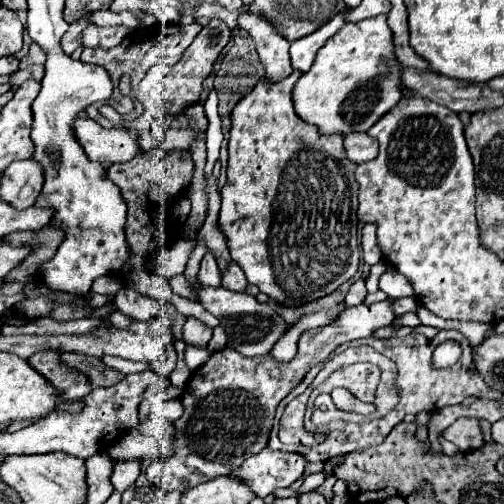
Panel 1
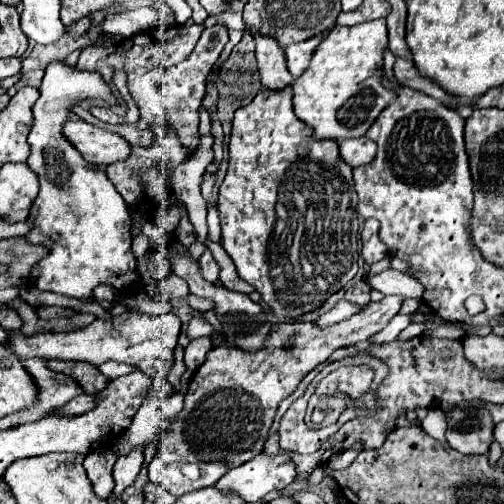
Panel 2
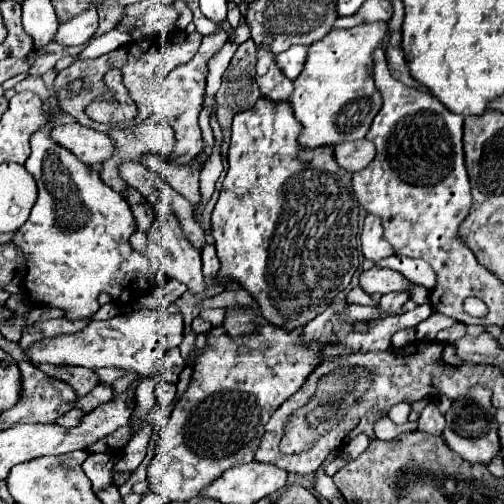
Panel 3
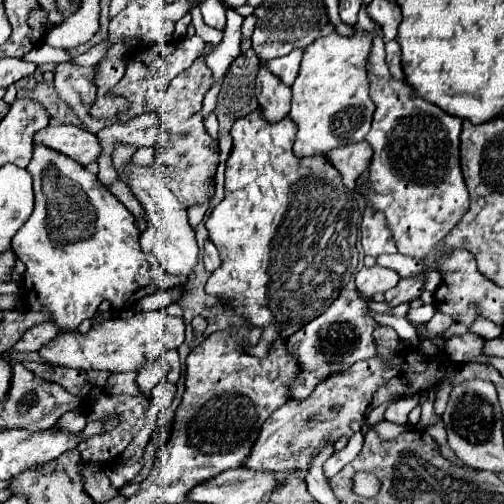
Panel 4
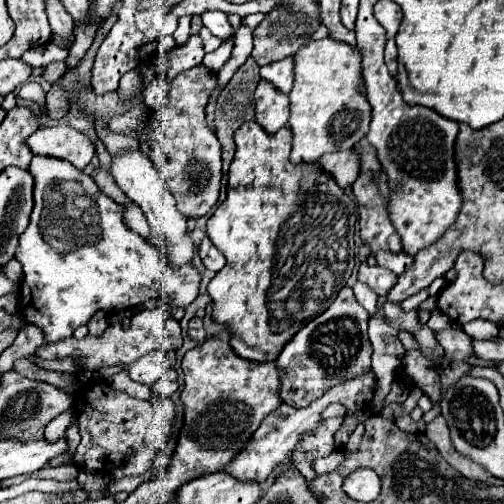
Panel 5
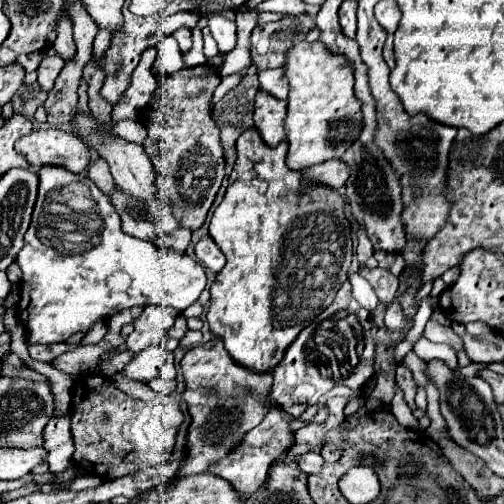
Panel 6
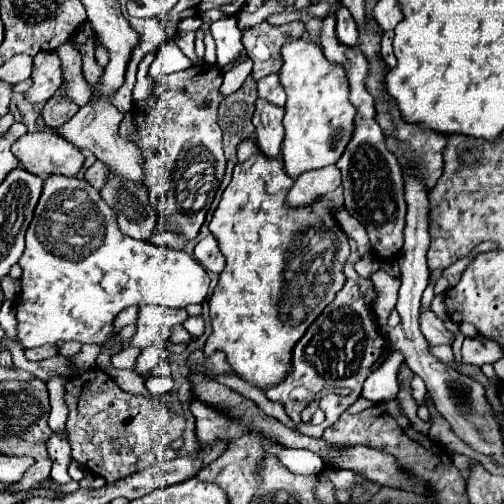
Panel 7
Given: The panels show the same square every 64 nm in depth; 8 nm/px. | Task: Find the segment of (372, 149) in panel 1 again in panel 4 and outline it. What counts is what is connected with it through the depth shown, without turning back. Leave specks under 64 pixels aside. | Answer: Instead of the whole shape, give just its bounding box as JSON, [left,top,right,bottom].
[326,140,372,190]

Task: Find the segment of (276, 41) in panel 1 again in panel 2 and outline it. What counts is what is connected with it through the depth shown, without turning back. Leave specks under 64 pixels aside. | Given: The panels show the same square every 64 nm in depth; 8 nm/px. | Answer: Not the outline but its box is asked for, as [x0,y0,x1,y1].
[254,36,294,90]

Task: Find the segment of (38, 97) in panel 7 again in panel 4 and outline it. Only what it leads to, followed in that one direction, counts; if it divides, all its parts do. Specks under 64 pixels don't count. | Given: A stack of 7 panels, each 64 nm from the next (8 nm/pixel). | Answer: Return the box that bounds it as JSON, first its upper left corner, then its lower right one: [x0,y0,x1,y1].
[54,62,106,134]

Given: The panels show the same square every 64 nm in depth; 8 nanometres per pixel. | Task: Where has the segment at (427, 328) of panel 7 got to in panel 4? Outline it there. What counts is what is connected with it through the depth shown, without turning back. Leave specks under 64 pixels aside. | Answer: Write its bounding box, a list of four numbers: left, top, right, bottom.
[444,332,484,362]

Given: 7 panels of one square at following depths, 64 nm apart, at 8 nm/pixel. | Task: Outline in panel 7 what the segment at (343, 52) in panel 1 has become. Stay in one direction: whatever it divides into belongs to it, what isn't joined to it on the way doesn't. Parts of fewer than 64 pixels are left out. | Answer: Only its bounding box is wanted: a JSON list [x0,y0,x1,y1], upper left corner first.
[278,40,356,178]

